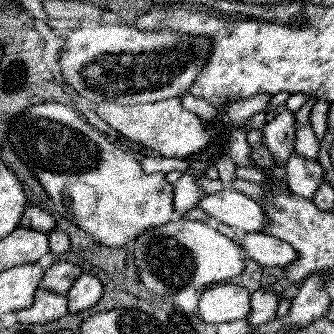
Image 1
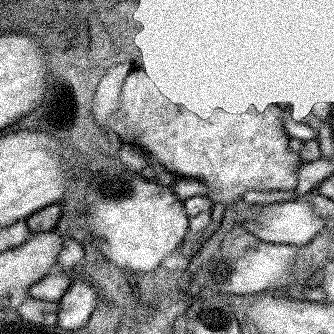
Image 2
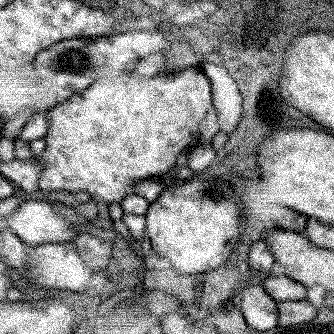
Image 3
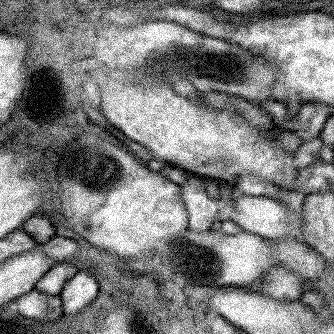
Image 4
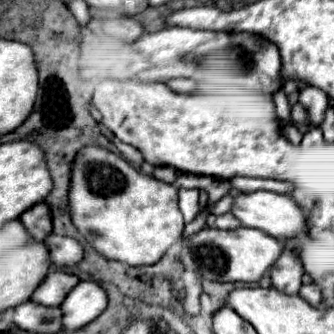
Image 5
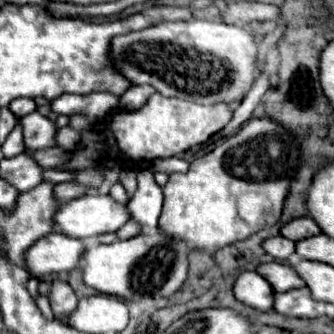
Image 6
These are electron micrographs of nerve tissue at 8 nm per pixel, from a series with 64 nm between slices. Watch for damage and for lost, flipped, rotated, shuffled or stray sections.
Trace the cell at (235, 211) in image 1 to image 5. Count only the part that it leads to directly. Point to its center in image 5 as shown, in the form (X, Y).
(276, 215)

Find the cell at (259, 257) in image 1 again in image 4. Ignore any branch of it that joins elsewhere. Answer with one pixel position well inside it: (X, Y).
(293, 253)

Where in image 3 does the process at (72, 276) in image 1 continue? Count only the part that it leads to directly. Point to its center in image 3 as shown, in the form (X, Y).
(283, 289)

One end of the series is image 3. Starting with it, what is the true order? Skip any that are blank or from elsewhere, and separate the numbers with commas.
3, 2, 5, 4, 6, 1

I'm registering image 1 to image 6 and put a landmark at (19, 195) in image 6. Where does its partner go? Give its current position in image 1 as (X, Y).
(311, 208)

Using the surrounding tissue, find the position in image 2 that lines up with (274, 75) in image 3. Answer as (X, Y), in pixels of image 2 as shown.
(59, 75)

